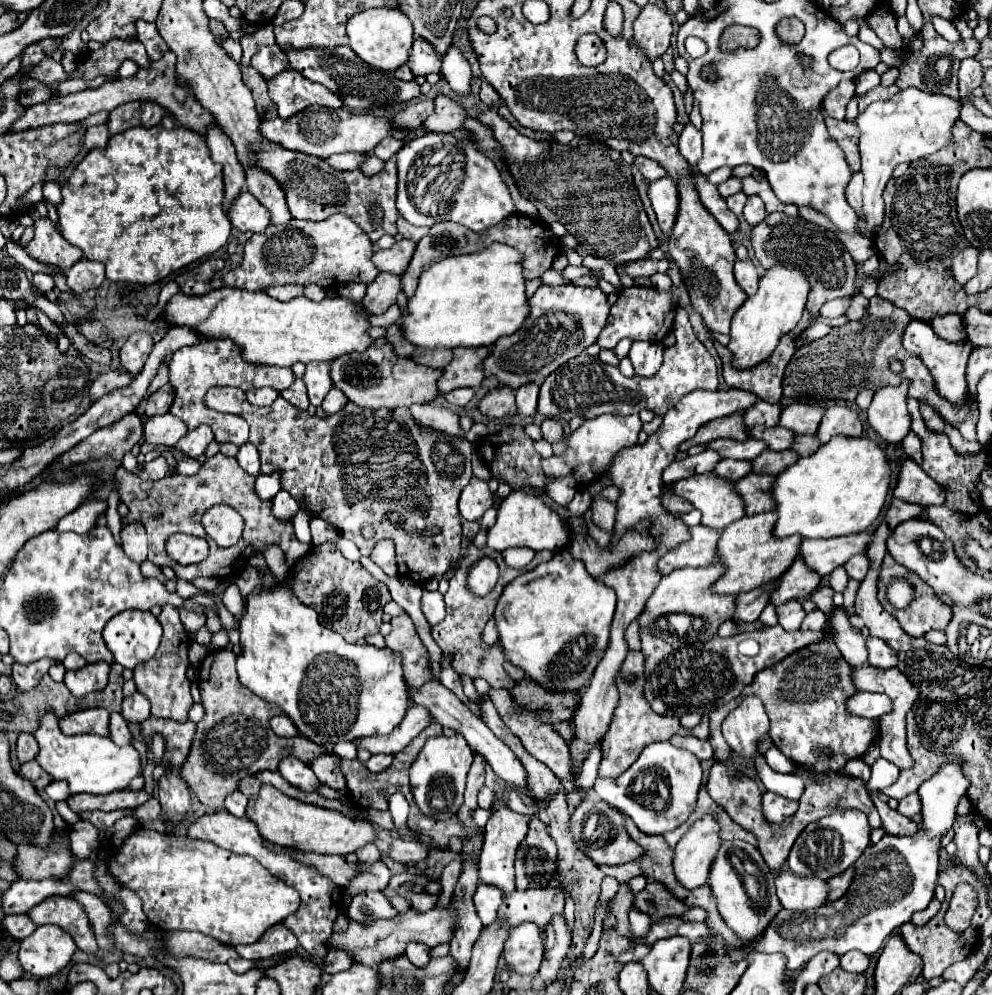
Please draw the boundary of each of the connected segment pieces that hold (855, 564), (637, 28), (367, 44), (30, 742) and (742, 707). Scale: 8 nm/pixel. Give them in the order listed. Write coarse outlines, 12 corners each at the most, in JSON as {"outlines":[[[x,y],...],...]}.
{"outlines":[[[852,556],[844,564],[848,576],[862,582],[866,576],[868,556]],[[646,4],[634,22],[634,40],[650,60],[672,38],[670,14]],[[372,8],[346,24],[350,48],[392,72],[406,64],[412,26],[396,8]],[[20,734],[16,756],[24,762],[38,754],[34,734]],[[746,696],[722,722],[728,746],[748,762],[768,716]]]}

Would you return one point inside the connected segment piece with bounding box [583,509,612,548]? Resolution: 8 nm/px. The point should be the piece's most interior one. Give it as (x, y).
(603, 537)

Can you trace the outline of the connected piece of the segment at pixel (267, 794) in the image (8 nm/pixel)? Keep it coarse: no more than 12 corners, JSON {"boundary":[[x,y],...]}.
{"boundary":[[264,784],[246,816],[282,848],[352,854],[372,822]]}

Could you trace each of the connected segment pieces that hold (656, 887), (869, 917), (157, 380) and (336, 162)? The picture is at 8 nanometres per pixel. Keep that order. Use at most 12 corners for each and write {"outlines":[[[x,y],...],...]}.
{"outlines":[[[648,882],[634,906],[652,920],[690,910],[660,882]],[[958,758],[918,788],[914,836],[886,834],[848,894],[782,908],[762,938],[726,948],[874,954],[934,898],[940,840],[970,780]],[[168,364],[158,368],[158,374],[150,382],[148,394],[156,392],[168,382]],[[354,154],[328,156],[326,164],[336,170],[356,170],[362,156]]]}

